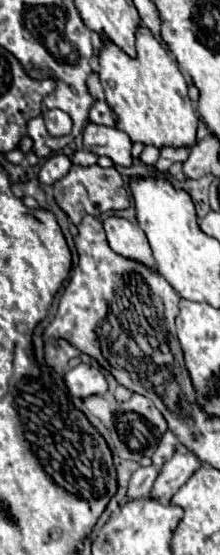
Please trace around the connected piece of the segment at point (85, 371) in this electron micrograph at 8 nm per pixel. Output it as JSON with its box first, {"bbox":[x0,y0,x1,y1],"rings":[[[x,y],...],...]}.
{"bbox":[64,363,108,397],"rings":[[[80,363],[78,367],[70,369],[64,375],[64,383],[68,391],[76,397],[88,397],[88,395],[98,395],[108,391],[104,373],[98,367],[92,367],[88,363]]]}

